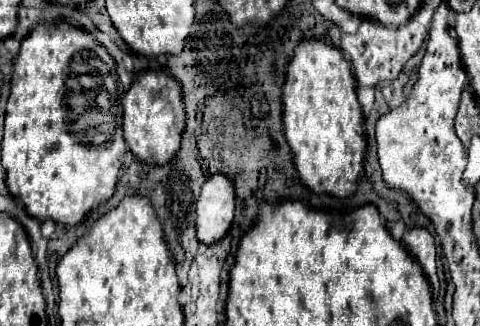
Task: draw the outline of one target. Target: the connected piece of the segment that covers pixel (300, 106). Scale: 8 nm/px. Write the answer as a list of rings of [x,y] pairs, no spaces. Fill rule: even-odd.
[[[313,36],[299,40],[283,84],[283,130],[305,186],[317,194],[327,192],[339,198],[355,192],[367,142],[351,64],[339,48]]]

